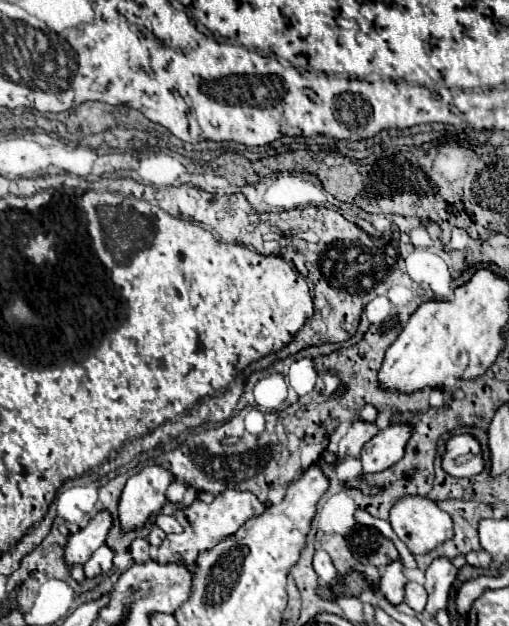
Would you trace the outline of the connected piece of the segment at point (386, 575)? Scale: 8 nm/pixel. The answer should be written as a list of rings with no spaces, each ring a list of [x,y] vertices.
[[[397,558],[393,562],[389,562],[383,568],[383,576],[381,576],[381,592],[383,596],[391,602],[391,604],[399,604],[403,602],[405,596],[405,584],[409,582],[409,578],[405,576],[405,564]]]

